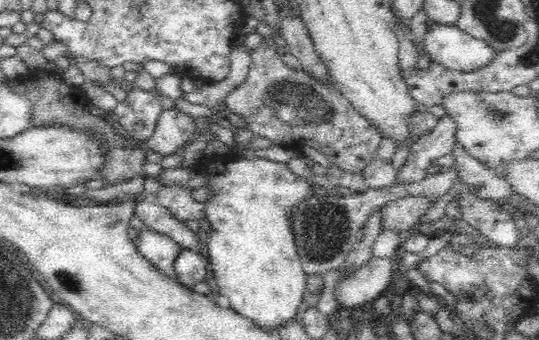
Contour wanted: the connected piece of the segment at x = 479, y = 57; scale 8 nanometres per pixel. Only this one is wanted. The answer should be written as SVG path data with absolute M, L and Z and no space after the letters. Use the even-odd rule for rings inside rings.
M437 23L429 26L423 45L432 63L465 73L491 64L497 54L492 46L469 36L456 26Z

